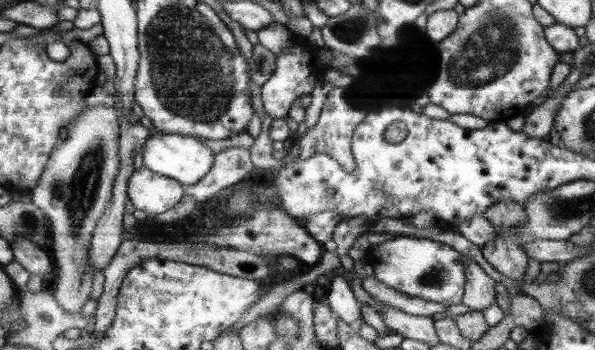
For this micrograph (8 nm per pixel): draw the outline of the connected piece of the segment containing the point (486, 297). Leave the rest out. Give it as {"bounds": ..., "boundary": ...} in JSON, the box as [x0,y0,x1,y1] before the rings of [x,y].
{"bounds":[461,257,498,312],"boundary":[[[465,257],[465,261],[468,281],[465,283],[465,295],[461,303],[470,307],[472,311],[482,312],[497,303],[498,282],[490,277],[474,259]]]}

